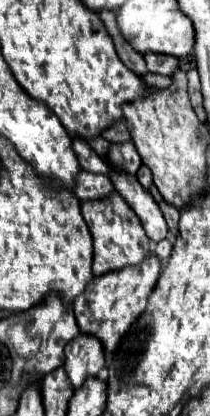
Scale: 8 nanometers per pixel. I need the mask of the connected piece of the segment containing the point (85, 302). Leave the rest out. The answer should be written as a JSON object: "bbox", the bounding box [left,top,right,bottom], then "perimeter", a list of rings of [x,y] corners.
{"bbox":[73,253,161,353],"perimeter":[[[151,253],[139,267],[125,267],[123,271],[111,271],[111,275],[93,277],[91,283],[87,283],[83,295],[79,295],[79,299],[73,303],[81,333],[95,335],[103,343],[105,351],[111,353],[119,345],[121,337],[129,331],[131,323],[145,311],[147,297],[155,287],[159,271],[161,263],[157,255]]]}

